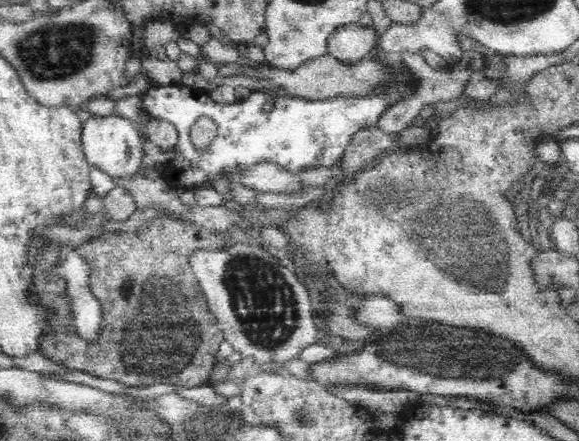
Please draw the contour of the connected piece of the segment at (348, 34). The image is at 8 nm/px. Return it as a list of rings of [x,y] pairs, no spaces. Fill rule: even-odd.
[[[349,24],[329,36],[327,53],[342,62],[358,62],[371,57],[379,40],[379,32],[374,26]]]

